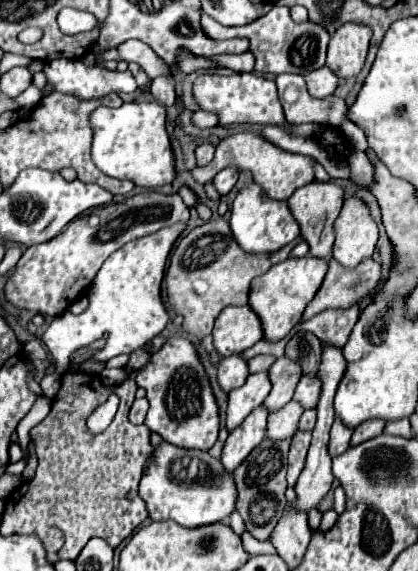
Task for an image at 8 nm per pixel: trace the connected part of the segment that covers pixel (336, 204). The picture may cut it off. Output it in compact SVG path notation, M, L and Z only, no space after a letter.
M334 182L306 184L288 198L290 210L300 224L300 236L310 246L310 256L324 258L324 260L332 258L330 250L334 244L334 222L342 210L342 202L344 202L344 190L340 184L334 184Z

